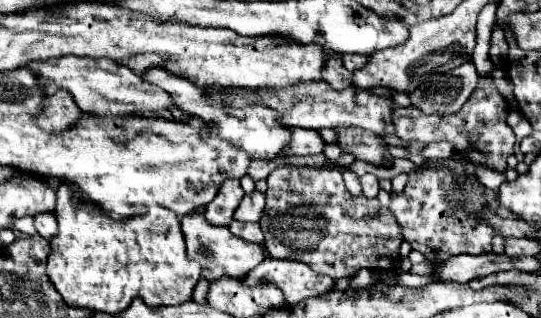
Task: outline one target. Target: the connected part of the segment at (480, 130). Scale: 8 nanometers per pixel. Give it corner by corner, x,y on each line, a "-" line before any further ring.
478,77
478,83
466,105
452,115
426,115
416,107
406,109
394,109
392,123
395,134
405,142
411,140
440,142
448,141
454,145
454,151
464,155
472,165
488,167
498,173
506,171
506,159
512,155
514,147
514,131
508,127
506,117
510,113
510,107
506,99
498,93
492,77

